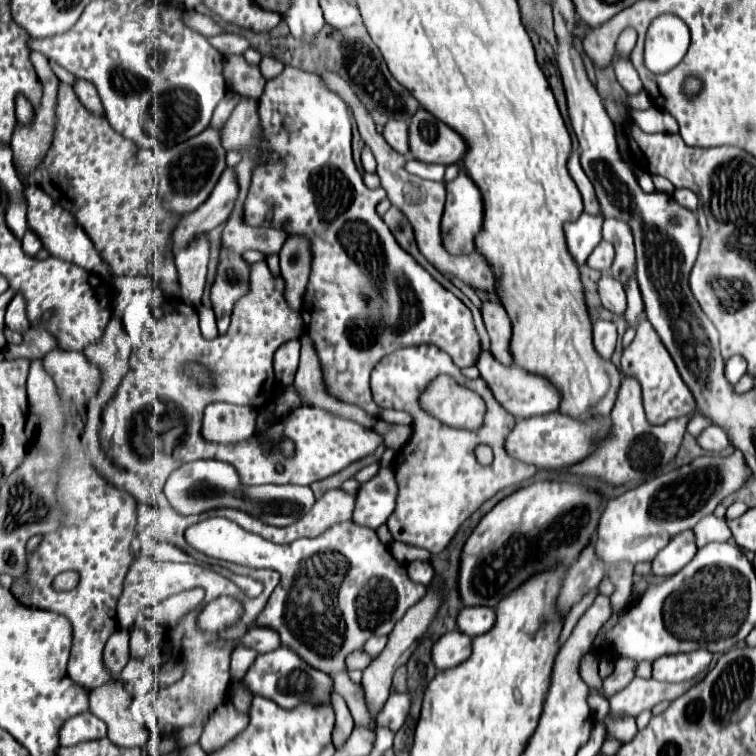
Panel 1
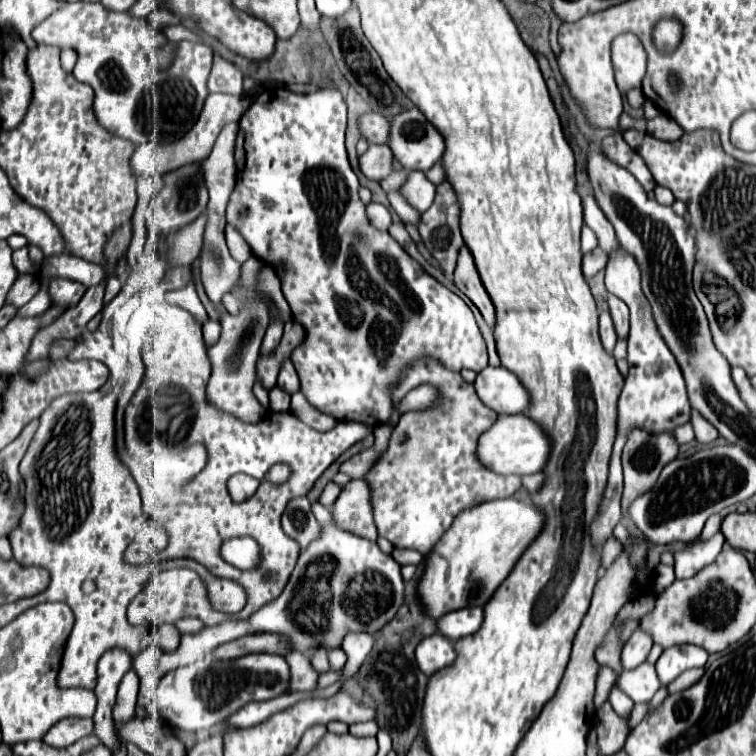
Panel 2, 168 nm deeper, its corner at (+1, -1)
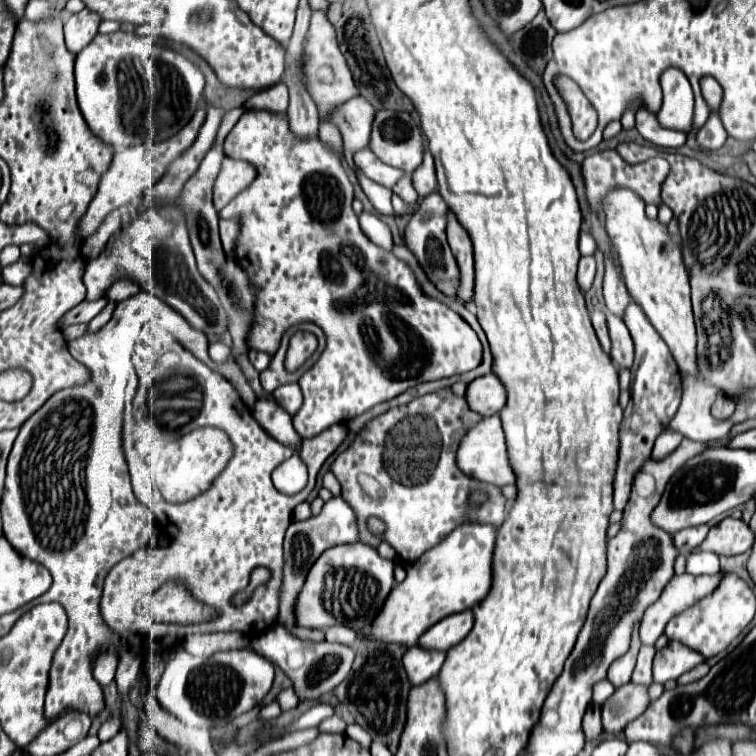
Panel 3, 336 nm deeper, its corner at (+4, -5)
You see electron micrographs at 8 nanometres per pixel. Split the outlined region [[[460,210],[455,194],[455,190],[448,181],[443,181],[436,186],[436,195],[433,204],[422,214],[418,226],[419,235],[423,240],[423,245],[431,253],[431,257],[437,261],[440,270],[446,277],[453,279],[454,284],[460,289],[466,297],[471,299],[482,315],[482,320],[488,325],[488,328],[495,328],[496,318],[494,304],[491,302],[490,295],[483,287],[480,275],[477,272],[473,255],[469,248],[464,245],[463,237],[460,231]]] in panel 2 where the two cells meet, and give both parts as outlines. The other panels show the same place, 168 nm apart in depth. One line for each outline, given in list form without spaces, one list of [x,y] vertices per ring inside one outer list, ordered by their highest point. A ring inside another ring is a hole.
[[[443,181],[443,183],[436,186],[433,204],[423,212],[422,218],[420,218],[418,226],[416,226],[423,240],[423,245],[431,253],[431,257],[437,261],[442,273],[450,279],[453,279],[454,276],[459,249],[464,244],[459,218],[460,210],[455,190],[448,181]]]
[[[464,244],[459,249],[453,282],[481,312],[482,320],[488,325],[488,328],[495,328],[494,304],[491,302],[487,290],[483,287],[473,255]]]

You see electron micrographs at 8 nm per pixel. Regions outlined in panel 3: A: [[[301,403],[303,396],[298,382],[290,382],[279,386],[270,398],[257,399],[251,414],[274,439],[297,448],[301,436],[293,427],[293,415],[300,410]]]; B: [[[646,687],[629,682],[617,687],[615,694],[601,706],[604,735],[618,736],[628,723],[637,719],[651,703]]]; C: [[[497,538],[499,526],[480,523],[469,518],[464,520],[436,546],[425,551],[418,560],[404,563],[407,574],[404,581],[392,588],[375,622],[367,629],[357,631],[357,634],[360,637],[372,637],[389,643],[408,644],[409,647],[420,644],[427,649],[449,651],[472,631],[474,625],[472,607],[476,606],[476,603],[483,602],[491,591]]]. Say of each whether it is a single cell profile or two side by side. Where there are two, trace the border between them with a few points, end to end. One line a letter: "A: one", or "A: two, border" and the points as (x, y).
A: two, border (270, 397), (281, 406), (292, 416)
B: one
C: two, border (471, 610), (466, 609), (449, 614), (436, 622), (419, 637), (419, 643)

